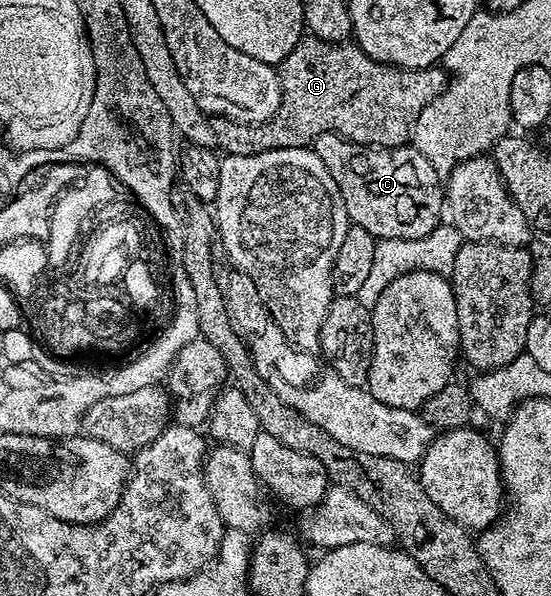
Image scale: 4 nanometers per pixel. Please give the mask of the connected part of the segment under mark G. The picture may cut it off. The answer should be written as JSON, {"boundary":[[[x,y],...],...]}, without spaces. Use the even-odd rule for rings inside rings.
{"boundary":[[[310,34],[304,35],[297,46],[277,66],[281,86],[281,106],[277,114],[263,124],[246,124],[224,116],[213,116],[209,127],[217,138],[217,149],[223,156],[265,154],[282,148],[305,148],[314,145],[315,139],[326,132],[336,132],[346,140],[370,148],[402,148],[410,141],[411,128],[417,114],[425,110],[447,88],[448,73],[442,67],[398,68],[369,58],[354,42],[330,44]]]}

